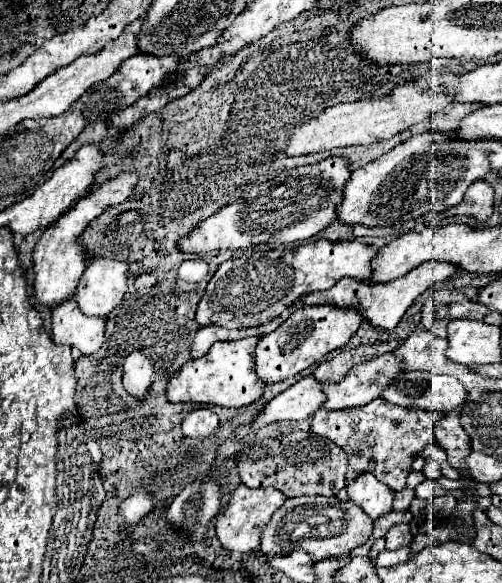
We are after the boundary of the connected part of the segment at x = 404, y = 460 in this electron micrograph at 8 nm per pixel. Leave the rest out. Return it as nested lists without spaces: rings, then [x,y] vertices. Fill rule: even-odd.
[[[375,399],[363,407],[353,407],[353,409],[341,409],[341,411],[319,409],[313,415],[311,431],[331,439],[341,449],[345,449],[349,457],[347,481],[363,471],[371,471],[387,487],[391,487],[393,491],[401,491],[405,487],[407,475],[411,473],[411,463],[417,457],[417,453],[427,443],[435,441],[433,427],[437,425],[439,417],[441,415],[437,415],[437,411],[405,409],[385,403],[383,399]]]

